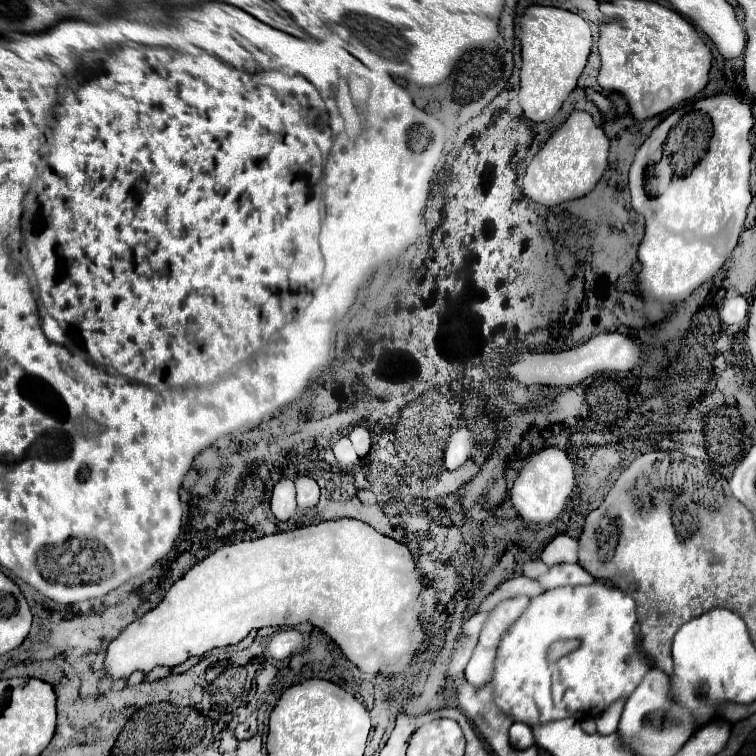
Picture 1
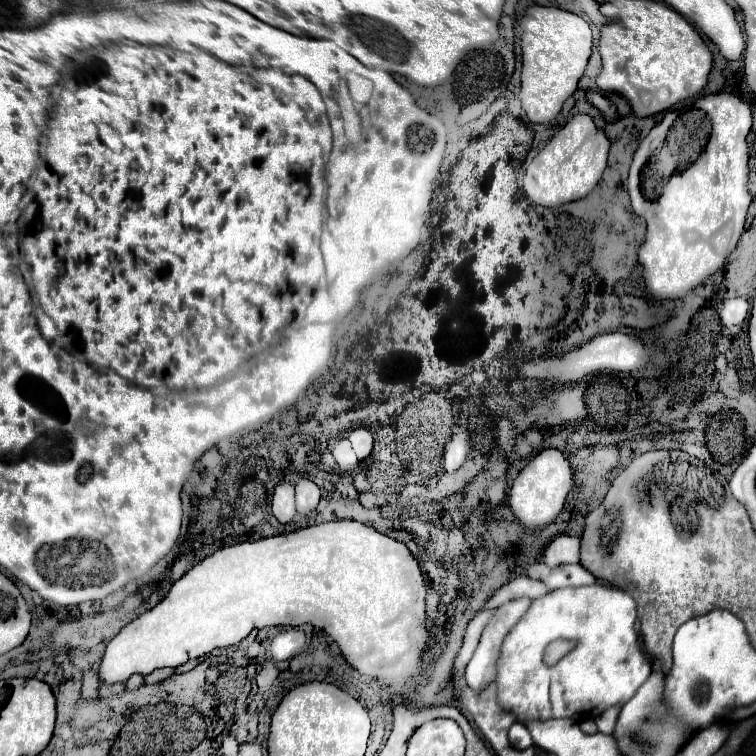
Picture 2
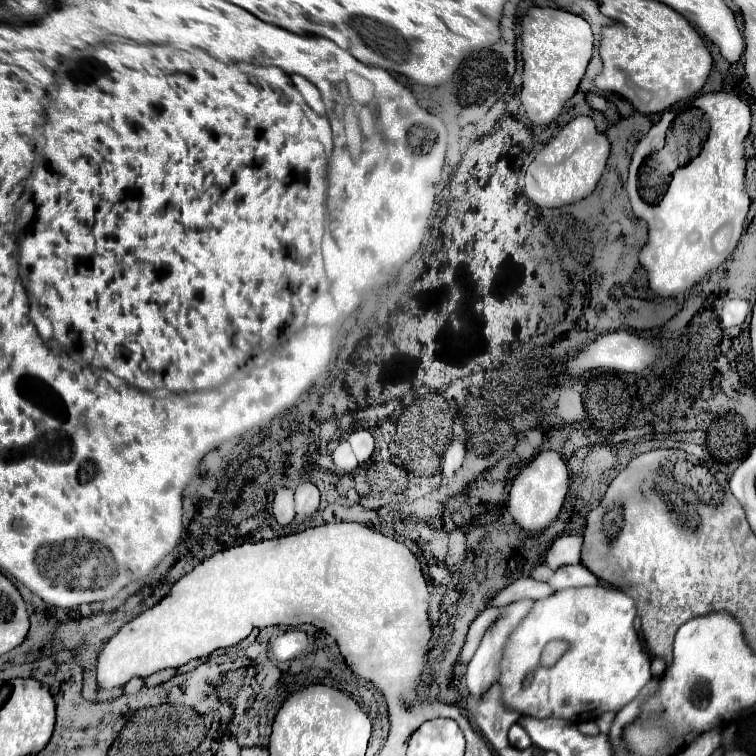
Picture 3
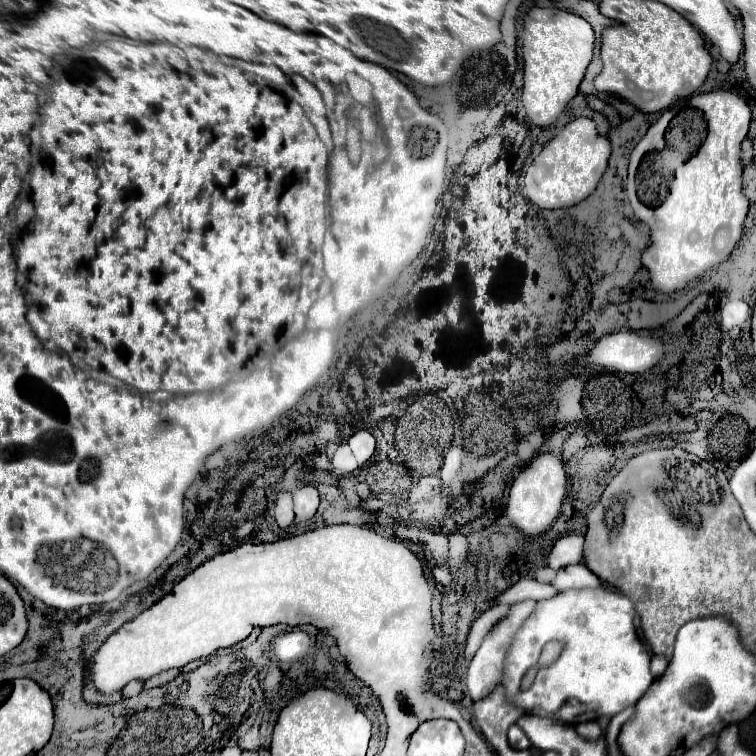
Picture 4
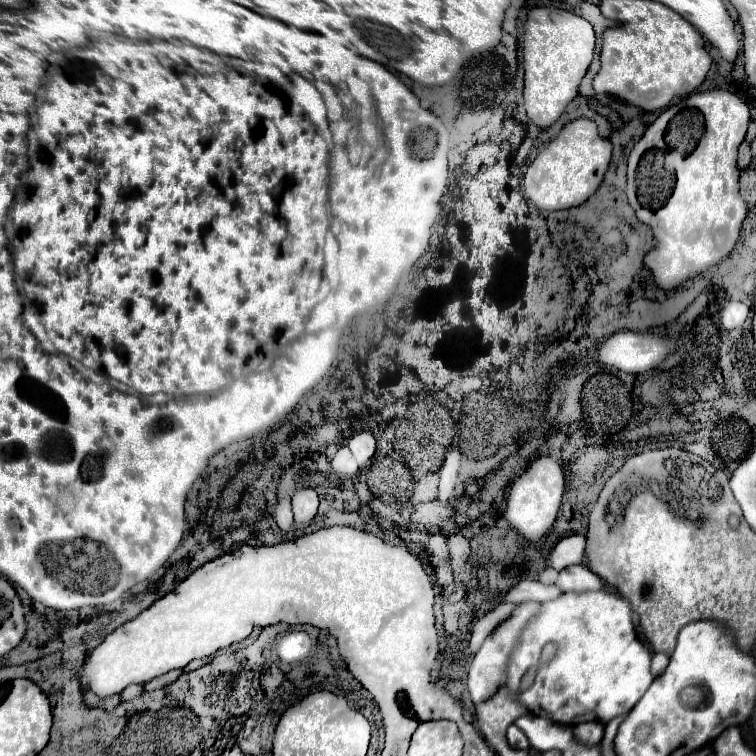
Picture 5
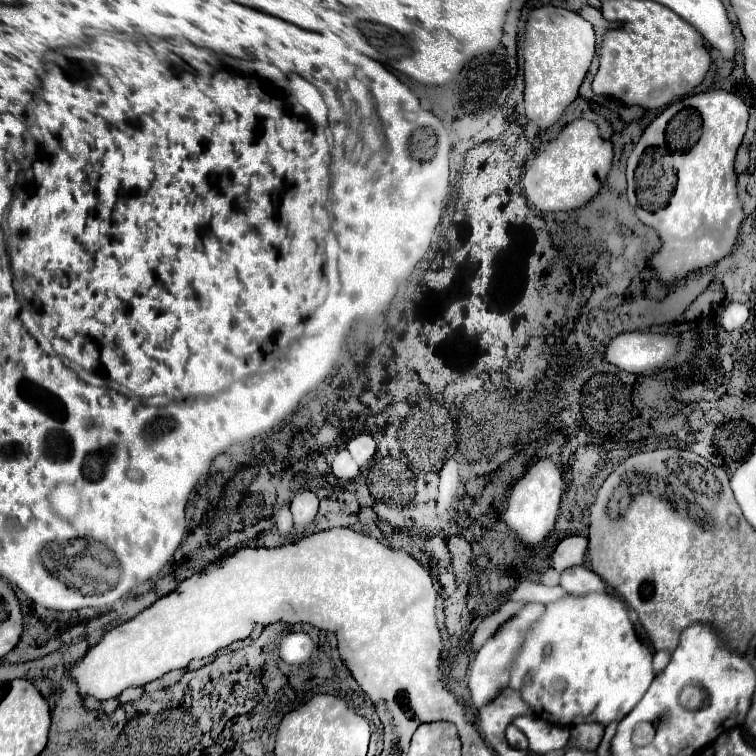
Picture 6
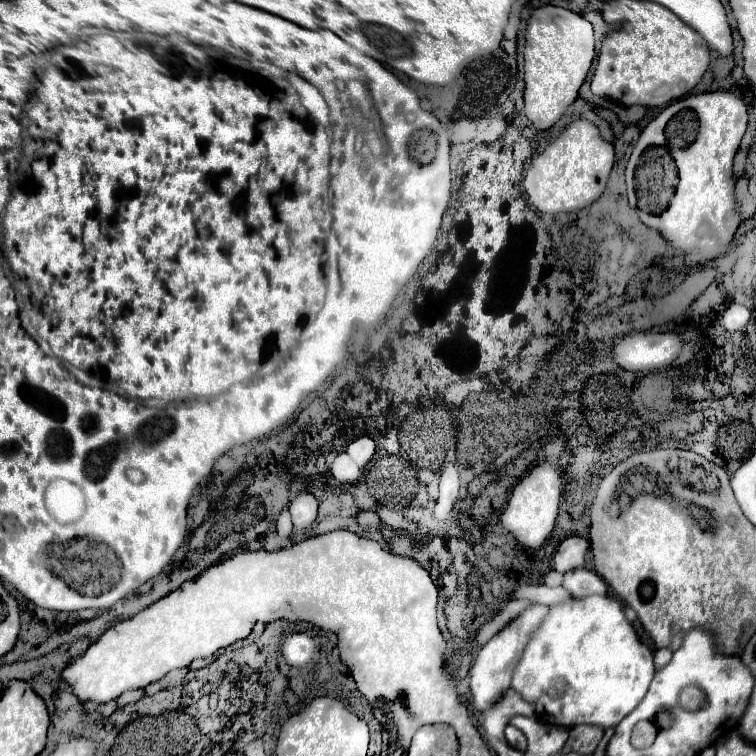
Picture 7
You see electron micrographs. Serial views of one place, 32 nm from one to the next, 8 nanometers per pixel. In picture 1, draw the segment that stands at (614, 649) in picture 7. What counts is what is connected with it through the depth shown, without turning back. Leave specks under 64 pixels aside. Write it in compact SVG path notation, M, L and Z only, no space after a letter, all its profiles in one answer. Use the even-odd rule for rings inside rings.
M594 582L588 586L560 586L530 598L530 604L524 610L524 614L512 624L512 628L504 632L504 638L500 640L496 652L494 676L490 680L496 706L504 714L508 714L514 722L524 722L528 726L562 720L568 716L574 716L576 720L598 718L614 700L628 698L642 682L644 674L650 670L650 666L636 650L634 624L636 624L634 600L620 588L606 586L606 582ZM558 640L578 640L580 646L574 652L562 656L558 662L550 664L546 662L548 648L552 642Z

